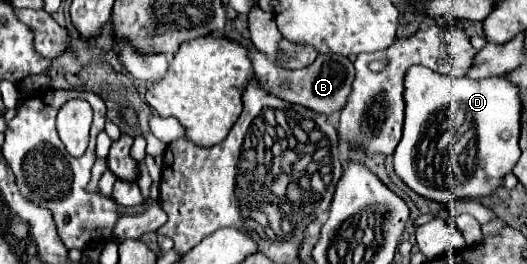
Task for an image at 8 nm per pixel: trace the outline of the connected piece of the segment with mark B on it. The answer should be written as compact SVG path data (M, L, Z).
M225 32L229 38L233 40L239 40L241 44L245 44L249 50L251 50L251 60L253 60L253 66L255 66L255 76L257 76L257 82L259 86L269 92L271 96L277 96L277 98L283 98L287 102L293 102L293 104L301 104L301 106L307 106L319 114L331 114L335 110L341 110L347 102L347 96L351 92L351 84L353 84L353 76L355 76L355 68L353 68L353 62L347 58L347 56L341 56L341 54L319 54L317 60L311 64L311 66L305 66L301 70L285 70L285 68L279 68L277 64L273 64L273 60L265 58L265 54L257 52L249 42L241 40L237 32Z

